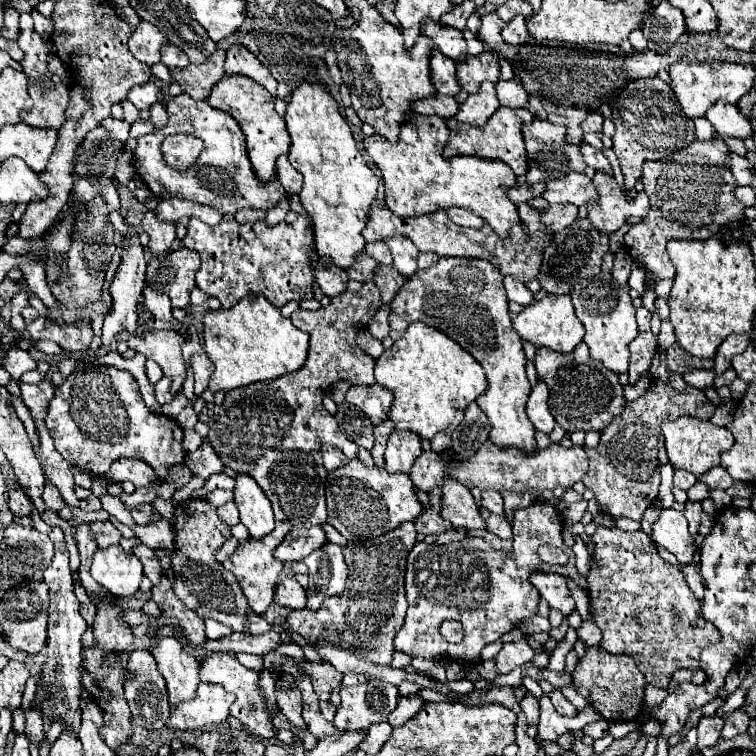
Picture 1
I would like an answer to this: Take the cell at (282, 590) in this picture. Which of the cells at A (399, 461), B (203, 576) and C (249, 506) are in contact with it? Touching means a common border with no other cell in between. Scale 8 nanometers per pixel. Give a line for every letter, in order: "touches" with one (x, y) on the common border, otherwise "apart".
A: apart
B: apart
C: apart

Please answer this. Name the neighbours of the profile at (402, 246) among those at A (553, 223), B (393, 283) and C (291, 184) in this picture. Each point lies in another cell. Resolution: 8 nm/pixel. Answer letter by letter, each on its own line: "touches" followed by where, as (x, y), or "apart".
A: touches (407, 238)
B: touches (399, 271)
C: apart

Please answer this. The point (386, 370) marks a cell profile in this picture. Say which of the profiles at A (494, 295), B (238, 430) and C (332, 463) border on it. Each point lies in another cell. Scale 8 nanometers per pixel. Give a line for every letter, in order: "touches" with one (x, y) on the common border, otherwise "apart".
A: touches (457, 344)
B: touches (373, 371)
C: apart

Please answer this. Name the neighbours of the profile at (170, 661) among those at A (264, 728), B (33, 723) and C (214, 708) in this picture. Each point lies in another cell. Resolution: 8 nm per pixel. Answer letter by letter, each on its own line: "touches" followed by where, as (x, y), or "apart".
A: touches (198, 672)
B: apart
C: touches (189, 699)

